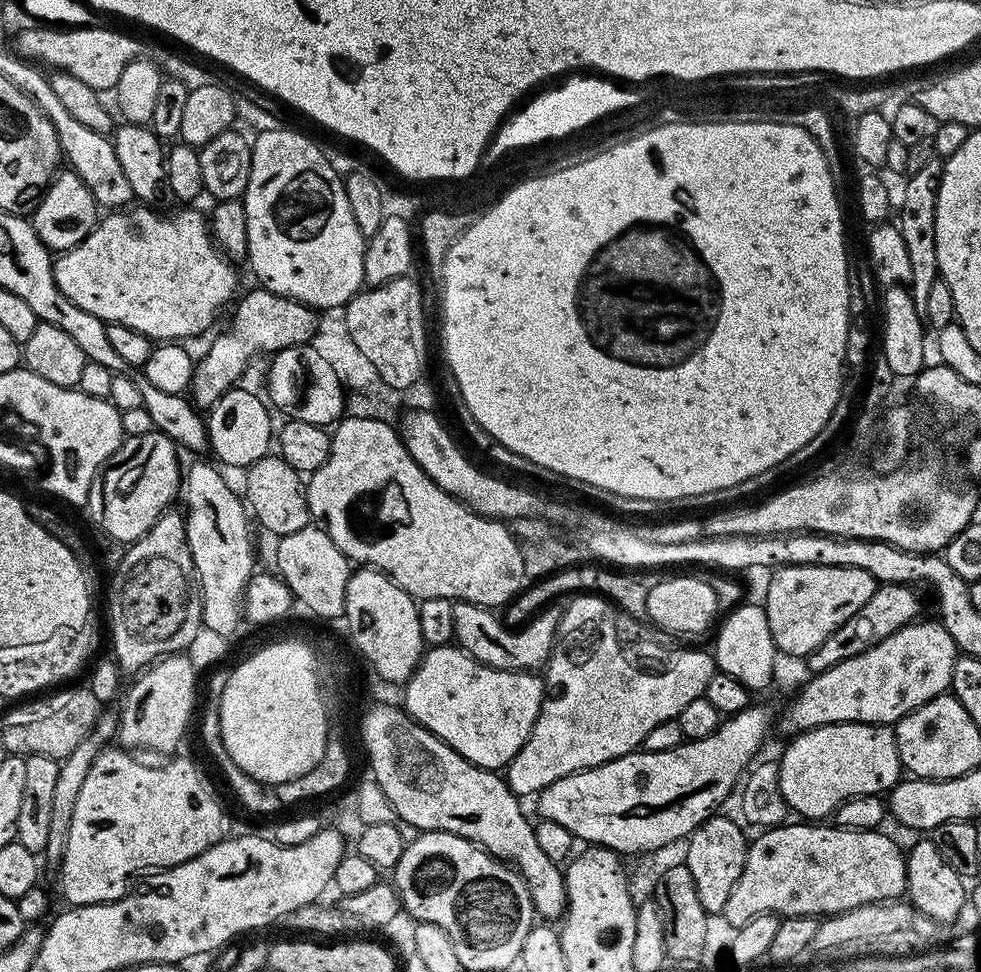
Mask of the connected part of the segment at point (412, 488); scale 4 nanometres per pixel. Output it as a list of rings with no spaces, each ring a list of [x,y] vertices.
[[[348,416],[341,419],[335,425],[331,437],[330,458],[317,472],[311,473],[306,480],[306,487],[308,489],[308,514],[311,523],[321,528],[326,534],[330,534],[330,542],[334,542],[334,546],[338,546],[338,550],[342,550],[342,554],[346,554],[349,561],[356,563],[357,560],[357,565],[367,566],[383,572],[402,591],[407,592],[409,596],[415,598],[417,601],[425,600],[426,598],[446,598],[453,602],[478,604],[492,610],[497,607],[495,604],[501,604],[501,606],[507,605],[521,591],[522,585],[526,580],[523,570],[524,554],[521,545],[516,545],[515,538],[503,528],[505,525],[499,519],[485,519],[477,515],[467,505],[461,503],[450,493],[447,493],[446,490],[440,489],[423,472],[422,466],[407,452],[407,447],[401,440],[400,432],[389,421]]]

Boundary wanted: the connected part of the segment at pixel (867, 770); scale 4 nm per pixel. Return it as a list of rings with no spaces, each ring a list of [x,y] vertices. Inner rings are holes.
[[[827,724],[821,728],[809,728],[808,731],[800,733],[791,741],[792,744],[784,752],[784,757],[779,757],[778,763],[780,767],[780,792],[784,795],[784,800],[789,809],[793,813],[800,815],[797,817],[803,818],[808,822],[820,822],[823,816],[831,817],[836,809],[840,807],[844,801],[854,798],[855,796],[875,796],[877,794],[887,793],[895,786],[902,776],[902,765],[900,755],[896,749],[896,737],[893,729],[888,726],[879,724]]]

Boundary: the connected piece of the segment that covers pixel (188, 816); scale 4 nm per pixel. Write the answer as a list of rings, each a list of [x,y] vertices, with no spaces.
[[[108,746],[97,756],[94,766],[90,766],[90,774],[86,774],[86,782],[82,782],[82,791],[78,793],[78,802],[74,802],[74,822],[70,822],[70,838],[64,847],[64,859],[59,865],[60,888],[64,891],[64,896],[68,899],[69,905],[78,904],[105,904],[111,900],[120,900],[129,891],[128,876],[135,872],[140,872],[143,868],[147,870],[159,870],[162,868],[173,868],[198,854],[202,854],[207,848],[212,848],[219,840],[225,839],[229,835],[228,816],[224,813],[222,805],[216,801],[214,793],[208,789],[208,784],[204,781],[204,776],[188,760],[172,760],[169,764],[164,764],[161,768],[151,768],[148,764],[143,764],[140,760],[135,760],[133,753],[128,750],[121,750],[116,746]]]

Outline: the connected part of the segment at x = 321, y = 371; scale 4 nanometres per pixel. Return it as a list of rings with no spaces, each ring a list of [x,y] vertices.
[[[311,343],[283,348],[271,360],[267,399],[275,411],[277,408],[281,412],[281,417],[332,426],[345,415],[346,388],[333,367],[312,349]]]

